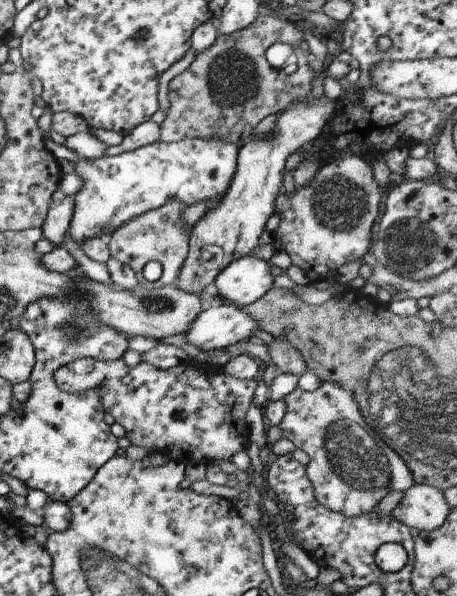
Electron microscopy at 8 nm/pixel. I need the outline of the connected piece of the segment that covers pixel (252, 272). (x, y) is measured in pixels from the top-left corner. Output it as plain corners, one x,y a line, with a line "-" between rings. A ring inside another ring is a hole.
247,254
230,262
214,278
210,290
237,307
255,302
272,287
269,262

